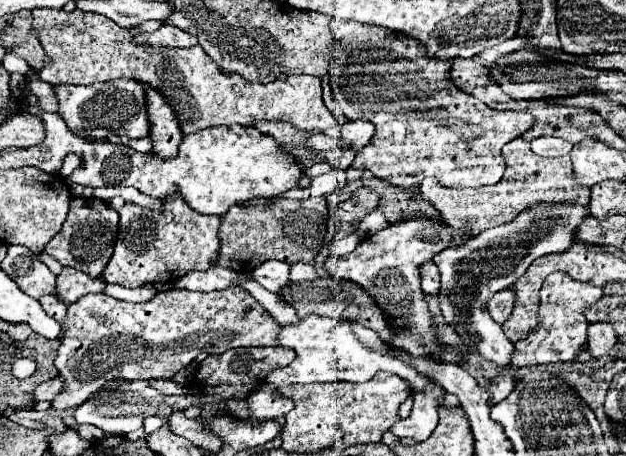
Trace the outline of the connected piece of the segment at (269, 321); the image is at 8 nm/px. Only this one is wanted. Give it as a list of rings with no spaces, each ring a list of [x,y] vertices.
[[[229,287],[229,289],[221,289],[221,291],[211,291],[211,293],[199,293],[199,291],[187,291],[187,289],[169,289],[163,293],[157,293],[151,301],[147,303],[129,303],[129,301],[119,301],[113,299],[105,293],[97,293],[97,295],[85,295],[79,297],[73,305],[67,307],[67,315],[61,323],[61,345],[57,349],[57,357],[55,357],[55,367],[59,371],[59,377],[63,381],[63,389],[55,395],[55,399],[51,401],[51,407],[57,411],[69,409],[69,407],[79,407],[81,403],[85,403],[95,391],[99,391],[105,383],[115,381],[115,379],[123,379],[123,381],[135,381],[135,379],[171,379],[179,369],[187,367],[199,353],[209,353],[209,355],[221,355],[227,349],[233,347],[273,347],[279,345],[277,343],[277,335],[281,331],[281,325],[241,287]]]

